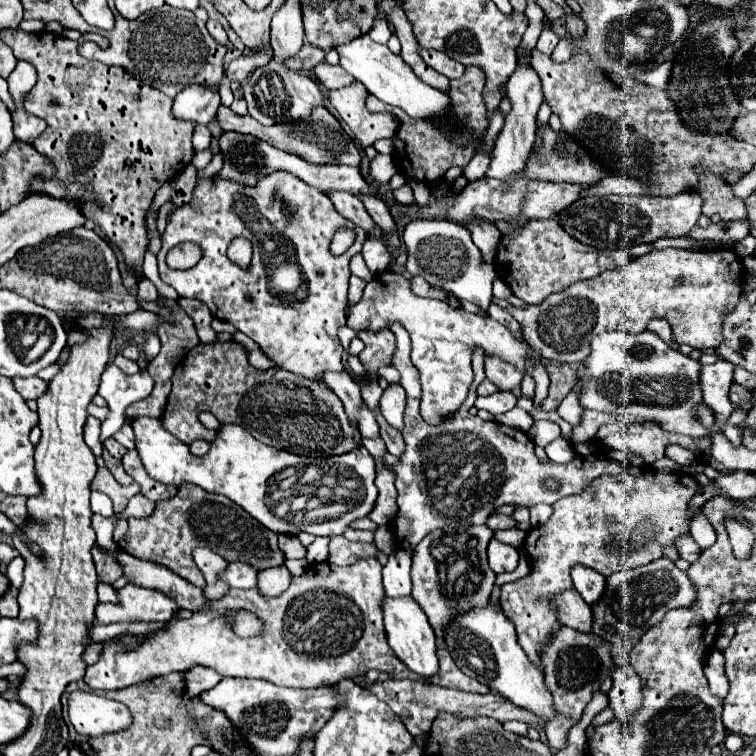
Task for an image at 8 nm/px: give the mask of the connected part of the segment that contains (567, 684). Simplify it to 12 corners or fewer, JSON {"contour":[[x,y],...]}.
{"contour":[[561,627],[541,649],[545,685],[563,715],[545,725],[553,751],[581,719],[609,643]]}

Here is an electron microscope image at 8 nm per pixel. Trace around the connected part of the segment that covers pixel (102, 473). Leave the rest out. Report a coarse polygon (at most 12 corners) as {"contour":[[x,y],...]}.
{"contour":[[105,467],[91,481],[91,489],[119,493],[119,483]]}

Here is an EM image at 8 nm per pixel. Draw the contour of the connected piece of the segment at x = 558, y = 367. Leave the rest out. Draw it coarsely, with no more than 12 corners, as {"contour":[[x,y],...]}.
{"contour":[[549,363],[549,395],[541,411],[555,411],[573,389],[577,369]]}

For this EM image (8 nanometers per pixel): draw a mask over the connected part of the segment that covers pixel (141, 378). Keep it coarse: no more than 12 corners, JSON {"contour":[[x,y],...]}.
{"contour":[[105,367],[97,391],[109,405],[101,443],[123,427],[133,401],[149,397],[147,369],[135,375]]}

